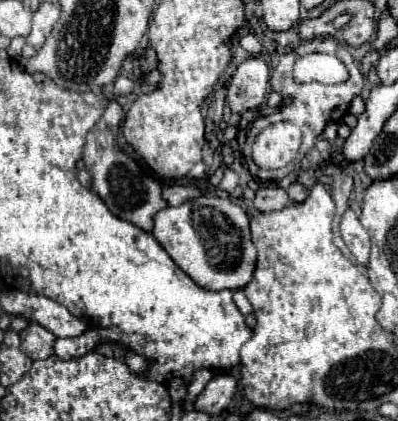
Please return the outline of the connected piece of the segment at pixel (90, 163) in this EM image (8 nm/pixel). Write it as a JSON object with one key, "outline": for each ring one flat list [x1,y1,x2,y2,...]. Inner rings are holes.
{"outline":[[110,101,106,113,94,125,88,137,88,145,84,147,82,159,92,177,92,191,106,203,110,213,116,215,118,219,134,223,144,231,152,231,154,215,168,203,162,199,162,183,154,179,148,171,142,171,140,165,118,147,116,133,120,131,120,117,122,107,116,101]]}

